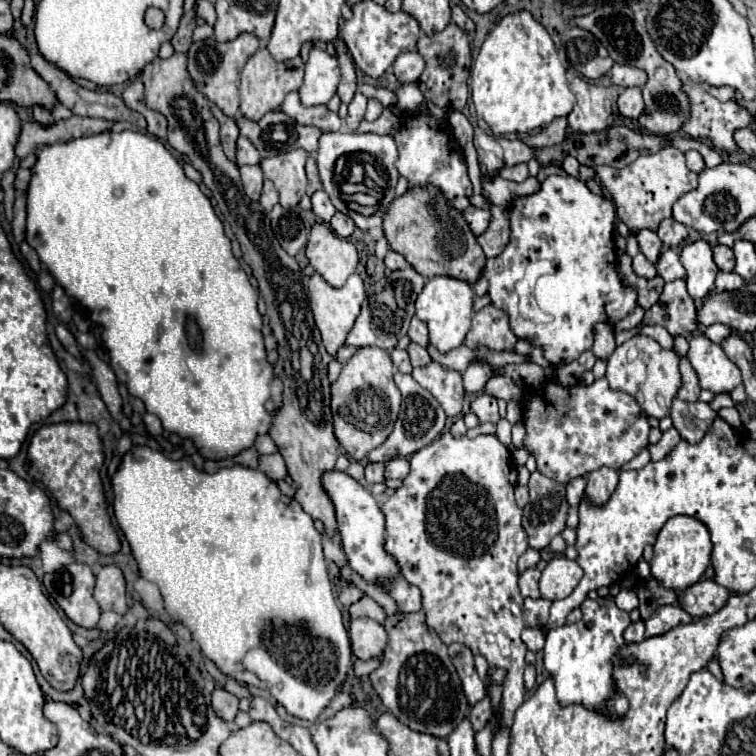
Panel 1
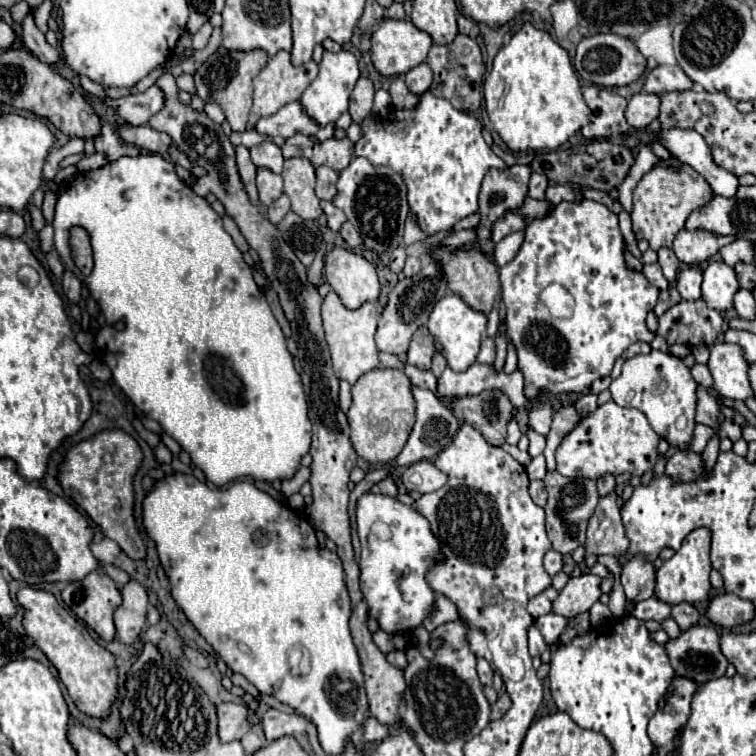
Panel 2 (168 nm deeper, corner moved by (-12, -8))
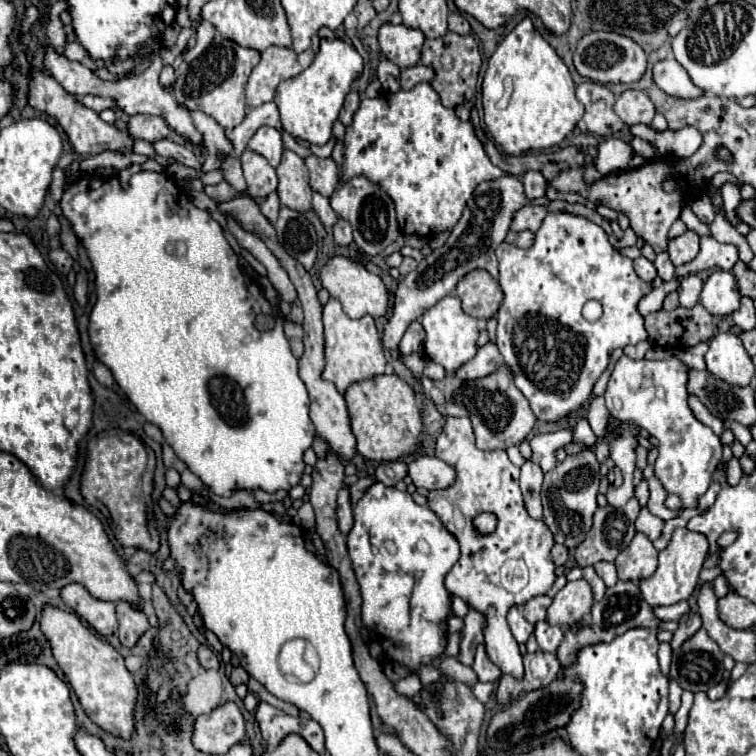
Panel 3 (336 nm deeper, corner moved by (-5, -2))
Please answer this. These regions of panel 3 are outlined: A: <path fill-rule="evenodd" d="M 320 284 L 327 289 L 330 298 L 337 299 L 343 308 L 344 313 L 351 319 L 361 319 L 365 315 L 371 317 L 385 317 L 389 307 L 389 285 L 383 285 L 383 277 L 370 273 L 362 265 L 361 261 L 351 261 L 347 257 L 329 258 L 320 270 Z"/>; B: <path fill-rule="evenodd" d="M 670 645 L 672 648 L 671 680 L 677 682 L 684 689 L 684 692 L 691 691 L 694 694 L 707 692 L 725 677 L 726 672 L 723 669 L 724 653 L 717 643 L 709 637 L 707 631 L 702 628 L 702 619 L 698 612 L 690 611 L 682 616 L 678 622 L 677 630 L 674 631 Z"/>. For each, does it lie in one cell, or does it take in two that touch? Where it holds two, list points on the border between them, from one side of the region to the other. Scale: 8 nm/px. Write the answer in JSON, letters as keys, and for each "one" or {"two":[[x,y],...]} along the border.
{"A":"one","B":{"two":[[702,628],[699,628],[672,652]]}}

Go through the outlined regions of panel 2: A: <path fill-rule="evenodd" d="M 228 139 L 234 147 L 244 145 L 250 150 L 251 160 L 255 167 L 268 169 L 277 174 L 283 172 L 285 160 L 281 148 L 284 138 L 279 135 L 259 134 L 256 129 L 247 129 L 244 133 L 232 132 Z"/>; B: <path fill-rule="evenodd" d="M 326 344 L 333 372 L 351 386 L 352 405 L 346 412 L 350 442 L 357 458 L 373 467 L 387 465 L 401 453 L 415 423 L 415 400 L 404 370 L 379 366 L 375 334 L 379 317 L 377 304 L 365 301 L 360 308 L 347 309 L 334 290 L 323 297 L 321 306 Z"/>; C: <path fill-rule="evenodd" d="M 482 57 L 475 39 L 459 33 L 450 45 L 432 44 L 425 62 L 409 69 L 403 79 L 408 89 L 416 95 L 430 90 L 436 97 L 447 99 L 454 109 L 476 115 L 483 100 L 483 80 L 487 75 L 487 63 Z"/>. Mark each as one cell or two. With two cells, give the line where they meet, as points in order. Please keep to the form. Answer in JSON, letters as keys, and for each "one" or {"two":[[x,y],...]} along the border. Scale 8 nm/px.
{"A":{"two":[[281,147],[272,141],[264,140],[249,149]]},"B":{"two":[[379,367],[367,370],[351,384]]},"C":{"two":[[425,62],[432,71],[432,82],[429,89]]}}

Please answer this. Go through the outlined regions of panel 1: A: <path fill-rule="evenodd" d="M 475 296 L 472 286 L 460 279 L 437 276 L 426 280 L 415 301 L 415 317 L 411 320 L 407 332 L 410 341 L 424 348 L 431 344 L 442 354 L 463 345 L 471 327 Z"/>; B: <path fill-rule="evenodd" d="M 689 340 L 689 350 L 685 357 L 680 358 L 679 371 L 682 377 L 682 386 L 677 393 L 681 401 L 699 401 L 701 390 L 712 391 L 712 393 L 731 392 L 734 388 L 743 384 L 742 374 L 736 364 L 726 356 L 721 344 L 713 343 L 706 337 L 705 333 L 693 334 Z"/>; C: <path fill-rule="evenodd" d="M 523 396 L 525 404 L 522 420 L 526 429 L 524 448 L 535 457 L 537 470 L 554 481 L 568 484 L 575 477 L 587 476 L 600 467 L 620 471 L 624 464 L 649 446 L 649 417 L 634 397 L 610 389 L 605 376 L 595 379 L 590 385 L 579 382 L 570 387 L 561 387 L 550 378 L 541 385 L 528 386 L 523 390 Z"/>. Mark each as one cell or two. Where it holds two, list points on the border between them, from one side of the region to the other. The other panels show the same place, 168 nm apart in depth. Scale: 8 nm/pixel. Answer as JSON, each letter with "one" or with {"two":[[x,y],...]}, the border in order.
{"A":{"two":[[415,317],[419,318],[427,327],[429,343]]},"B":{"two":[[687,356],[695,373],[701,389]]},"C":"one"}

